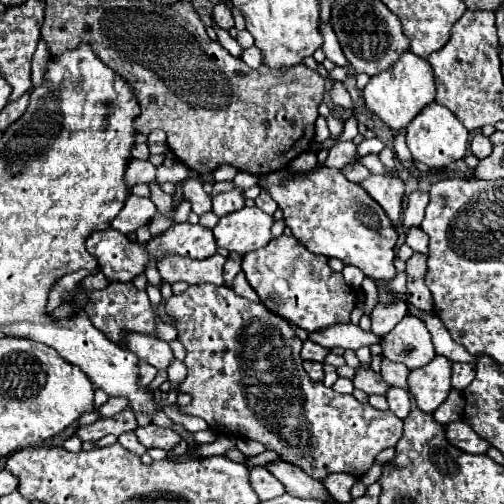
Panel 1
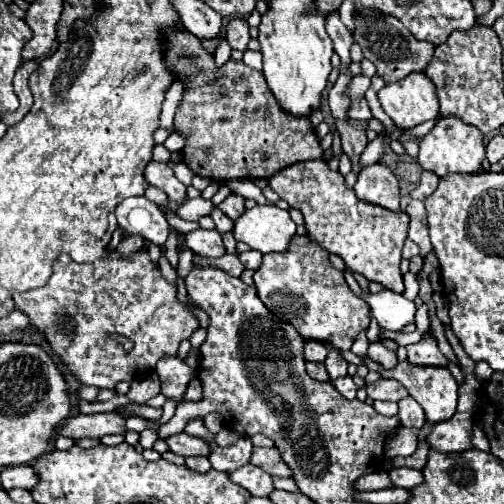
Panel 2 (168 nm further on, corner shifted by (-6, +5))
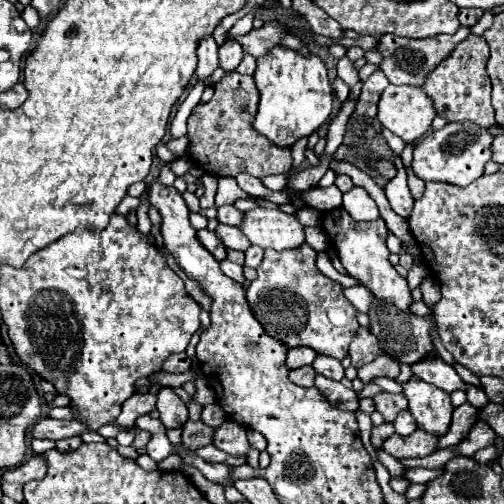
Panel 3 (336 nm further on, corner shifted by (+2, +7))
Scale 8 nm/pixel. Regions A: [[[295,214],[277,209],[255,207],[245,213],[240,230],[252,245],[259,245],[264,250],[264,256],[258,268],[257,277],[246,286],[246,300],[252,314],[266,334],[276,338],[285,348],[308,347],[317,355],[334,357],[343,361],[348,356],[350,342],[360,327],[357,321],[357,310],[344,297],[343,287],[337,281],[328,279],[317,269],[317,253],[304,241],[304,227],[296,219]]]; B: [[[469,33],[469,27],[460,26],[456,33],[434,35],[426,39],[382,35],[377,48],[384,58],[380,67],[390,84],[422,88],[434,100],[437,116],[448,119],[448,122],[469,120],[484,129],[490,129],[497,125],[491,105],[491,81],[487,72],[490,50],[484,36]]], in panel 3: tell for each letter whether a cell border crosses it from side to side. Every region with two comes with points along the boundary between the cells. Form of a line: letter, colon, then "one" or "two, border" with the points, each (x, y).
A: two, border (304, 241), (297, 248), (275, 250), (268, 247), (265, 250)
B: two, border (469, 35), (424, 78), (422, 87)

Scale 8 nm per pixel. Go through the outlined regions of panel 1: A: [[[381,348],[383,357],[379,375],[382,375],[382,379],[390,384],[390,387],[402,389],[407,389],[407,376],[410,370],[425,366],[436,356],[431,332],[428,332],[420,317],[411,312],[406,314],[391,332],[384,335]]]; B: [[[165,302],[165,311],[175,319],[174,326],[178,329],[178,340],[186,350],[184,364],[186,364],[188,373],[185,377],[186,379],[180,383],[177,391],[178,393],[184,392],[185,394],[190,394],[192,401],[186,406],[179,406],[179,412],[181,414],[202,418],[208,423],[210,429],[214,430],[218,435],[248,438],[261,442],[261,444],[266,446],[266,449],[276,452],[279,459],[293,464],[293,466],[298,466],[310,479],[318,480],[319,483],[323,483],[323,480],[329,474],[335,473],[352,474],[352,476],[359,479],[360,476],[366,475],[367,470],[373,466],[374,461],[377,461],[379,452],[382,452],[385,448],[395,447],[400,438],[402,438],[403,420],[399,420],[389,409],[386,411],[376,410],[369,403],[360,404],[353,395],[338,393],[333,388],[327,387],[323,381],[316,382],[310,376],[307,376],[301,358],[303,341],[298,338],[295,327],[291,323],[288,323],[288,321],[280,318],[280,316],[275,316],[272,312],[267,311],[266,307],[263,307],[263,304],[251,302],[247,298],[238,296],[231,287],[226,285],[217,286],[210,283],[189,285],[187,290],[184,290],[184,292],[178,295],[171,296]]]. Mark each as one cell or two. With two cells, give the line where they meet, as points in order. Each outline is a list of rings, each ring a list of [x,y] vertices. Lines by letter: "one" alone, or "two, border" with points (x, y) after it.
A: two, border (383, 357), (401, 362), (409, 370)
B: one

